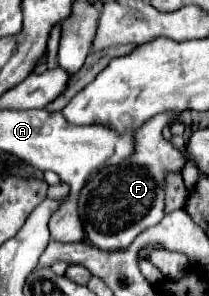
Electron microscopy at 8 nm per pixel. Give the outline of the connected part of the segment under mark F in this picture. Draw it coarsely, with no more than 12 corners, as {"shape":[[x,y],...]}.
{"shape":[[182,112],[136,131],[136,155],[80,195],[92,245],[126,249],[164,217],[164,175],[184,153],[162,137]]}

